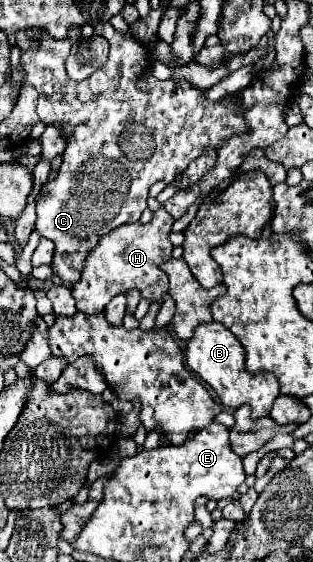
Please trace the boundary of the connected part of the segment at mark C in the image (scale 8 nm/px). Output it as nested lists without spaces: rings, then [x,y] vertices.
[[[97,23],[95,33],[105,37],[111,45],[109,59],[99,71],[95,71],[81,83],[71,81],[65,71],[65,57],[69,55],[73,40],[81,38],[81,27],[70,29],[65,39],[53,39],[51,35],[45,35],[45,31],[39,33],[43,33],[39,51],[21,57],[25,69],[25,81],[31,83],[39,93],[39,105],[37,105],[39,119],[45,125],[59,127],[61,133],[65,135],[67,147],[63,153],[59,175],[53,181],[47,181],[41,193],[37,195],[37,229],[43,237],[55,243],[55,259],[53,259],[55,273],[63,281],[75,283],[85,267],[87,257],[71,257],[71,255],[75,253],[87,255],[89,251],[93,251],[93,247],[105,233],[113,231],[123,223],[139,221],[141,213],[147,209],[149,187],[155,181],[171,183],[181,169],[187,169],[187,165],[193,159],[205,153],[205,149],[201,147],[221,149],[229,137],[245,131],[245,121],[241,113],[229,111],[225,105],[221,105],[221,101],[217,103],[205,101],[203,93],[197,87],[193,87],[187,79],[159,81],[151,73],[151,63],[147,60],[147,47],[141,41],[137,41],[131,31],[121,33],[115,31],[111,23]]]

